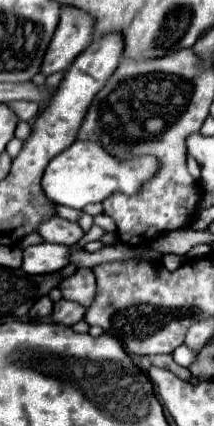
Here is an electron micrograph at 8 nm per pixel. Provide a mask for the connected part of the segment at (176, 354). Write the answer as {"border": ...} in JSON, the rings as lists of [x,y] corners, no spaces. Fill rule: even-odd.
{"border":[[[181,345],[181,347],[177,347],[177,349],[173,351],[173,359],[175,359],[175,363],[179,363],[181,367],[189,367],[195,357],[197,357],[197,353],[191,351],[191,349],[185,347],[185,345]]]}

